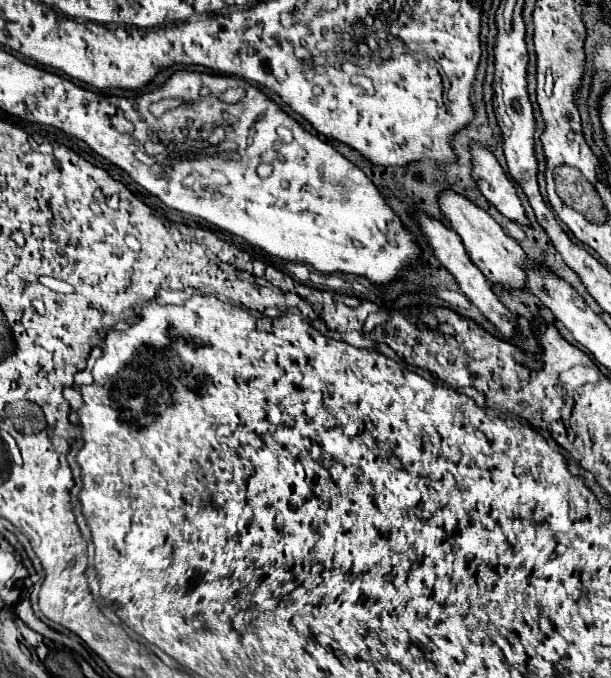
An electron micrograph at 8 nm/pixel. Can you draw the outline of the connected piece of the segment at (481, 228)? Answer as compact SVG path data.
M449 189L439 193L439 209L443 213L445 223L461 237L469 259L479 267L479 271L491 283L501 283L503 287L509 287L509 289L525 287L527 277L523 273L523 267L527 265L527 261L525 261L527 257L525 257L523 249L519 247L519 243L515 239L511 239L489 213L485 213L481 207L477 207L467 197L463 197L455 191L449 191Z

